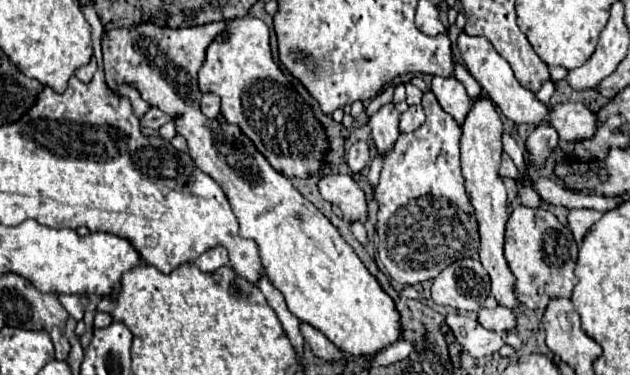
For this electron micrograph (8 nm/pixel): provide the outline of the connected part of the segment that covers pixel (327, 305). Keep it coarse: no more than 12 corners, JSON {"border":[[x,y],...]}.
{"border":[[226,22],[104,32],[130,82],[188,142],[260,248],[288,310],[350,356],[400,312],[338,228],[196,74]]}

